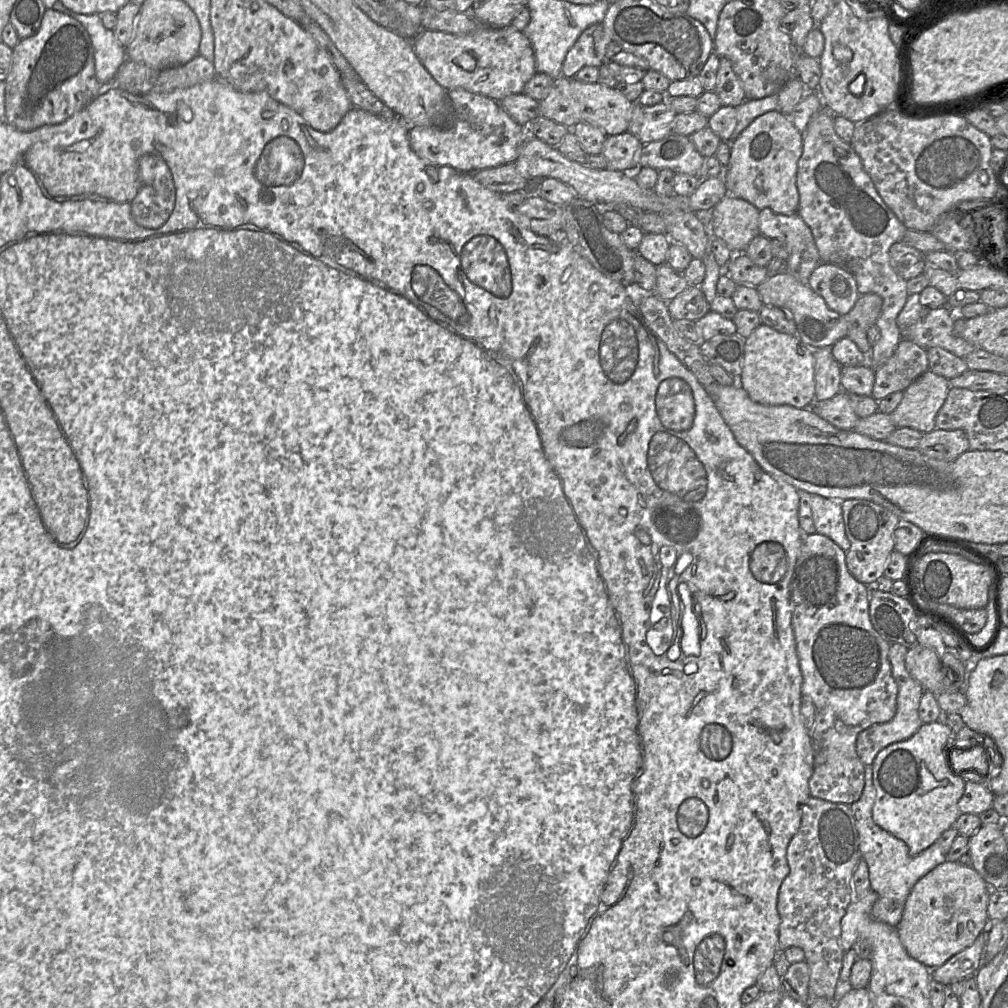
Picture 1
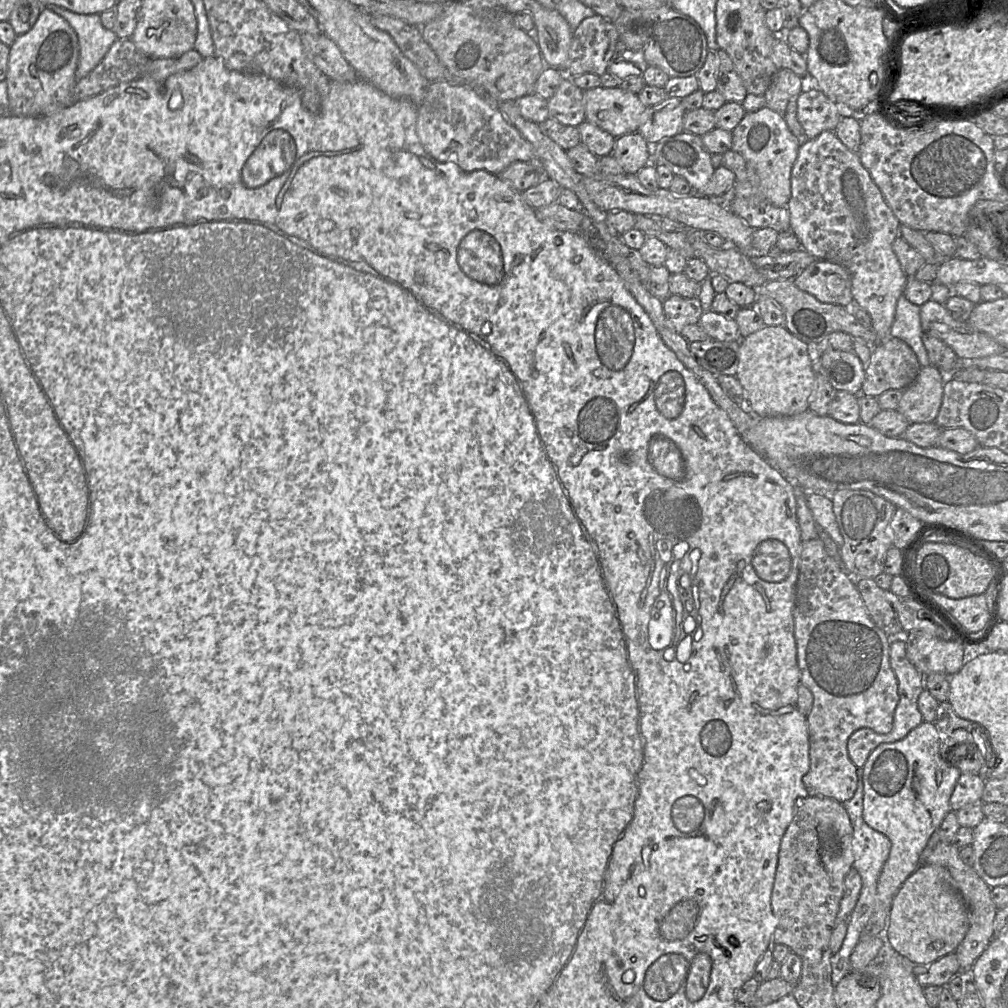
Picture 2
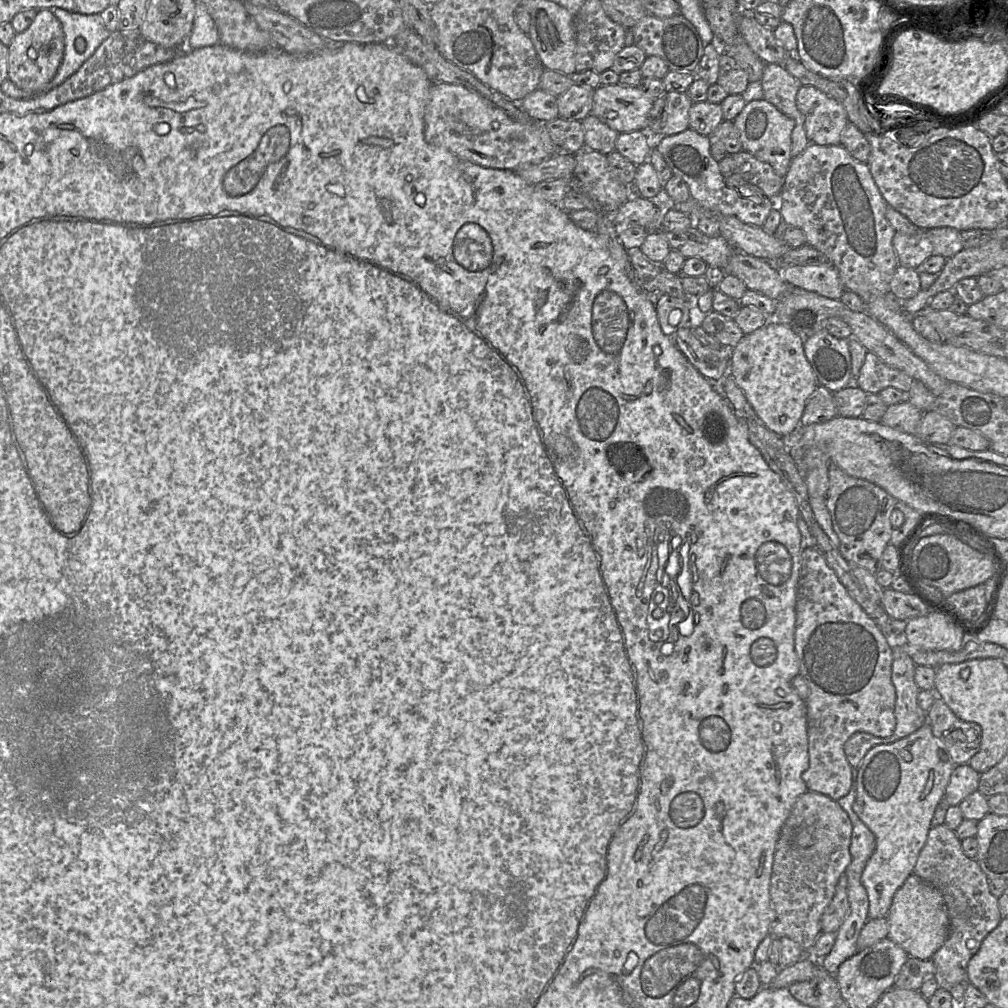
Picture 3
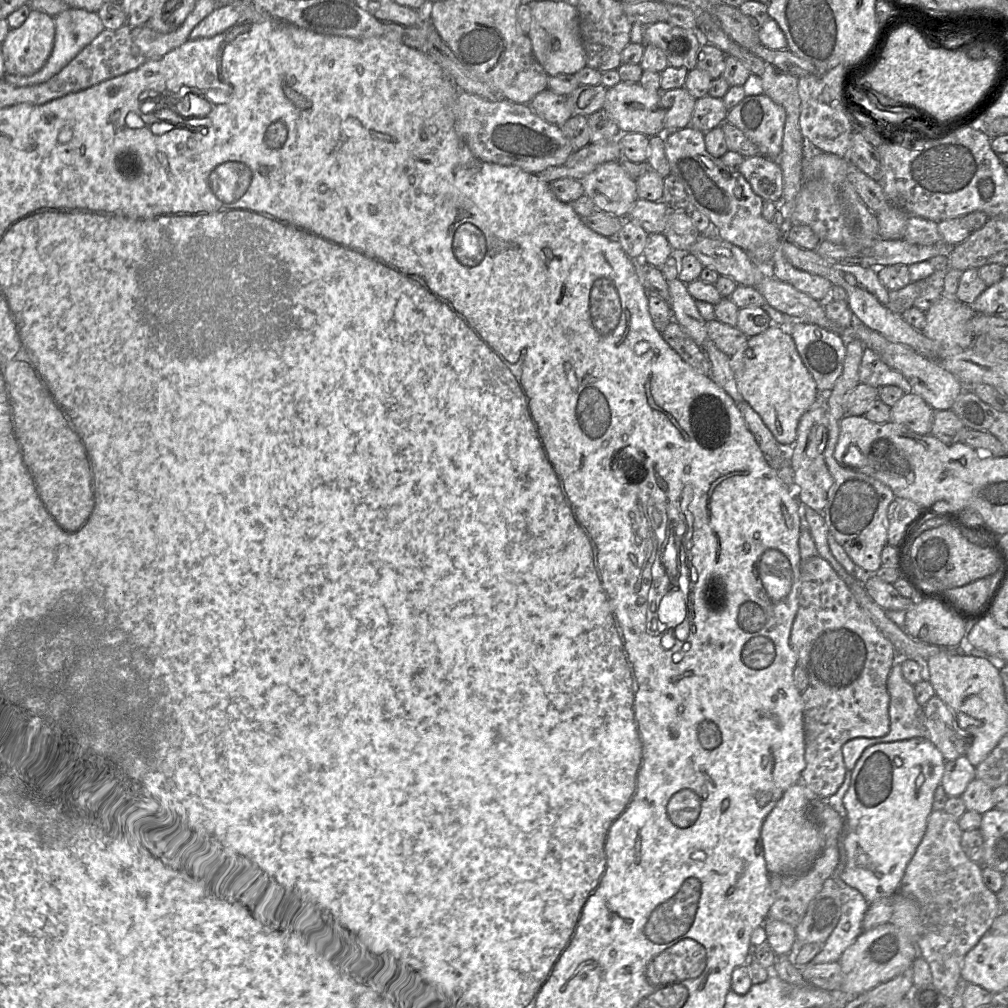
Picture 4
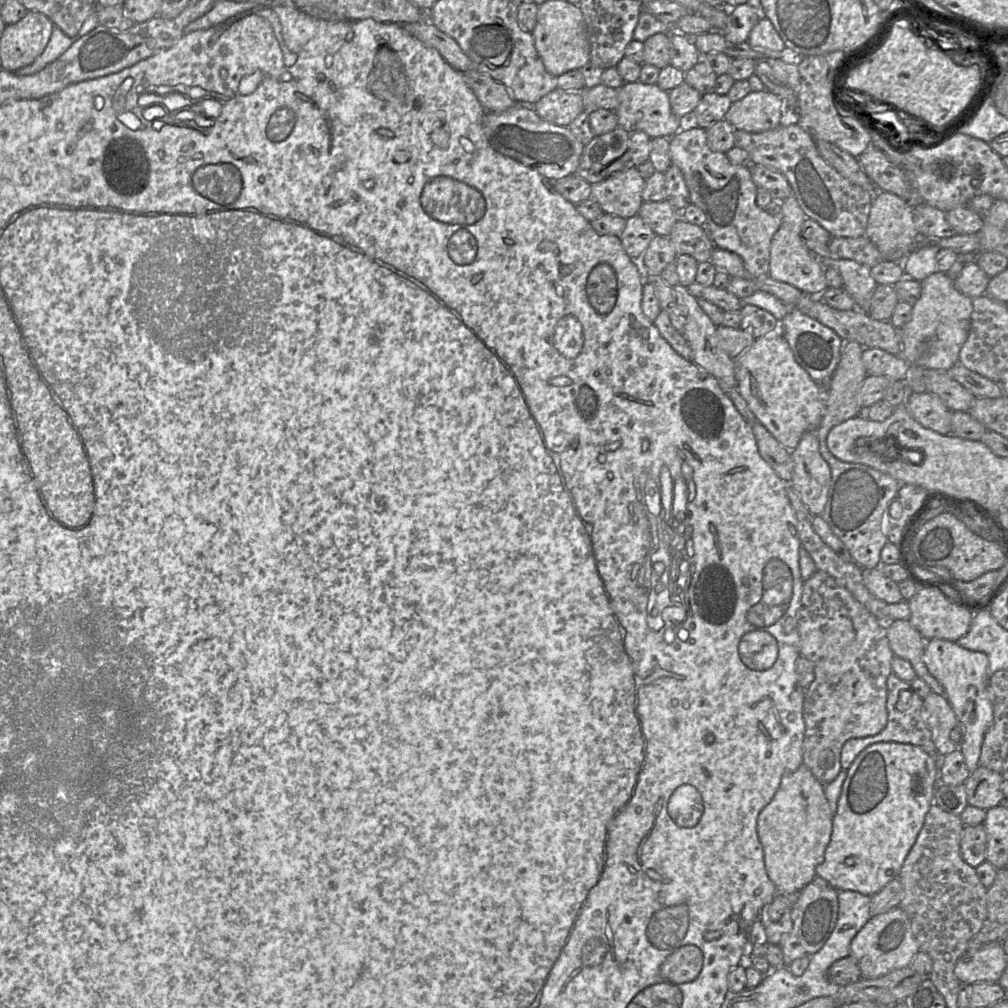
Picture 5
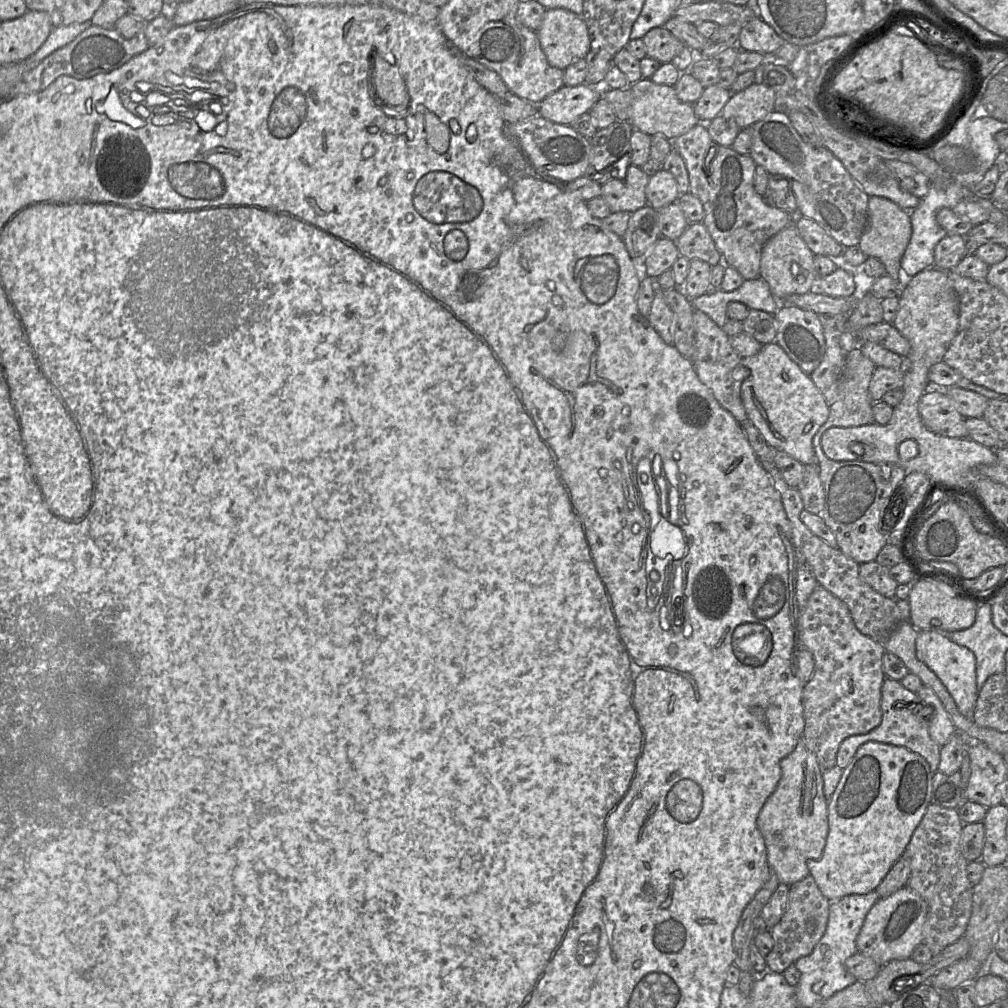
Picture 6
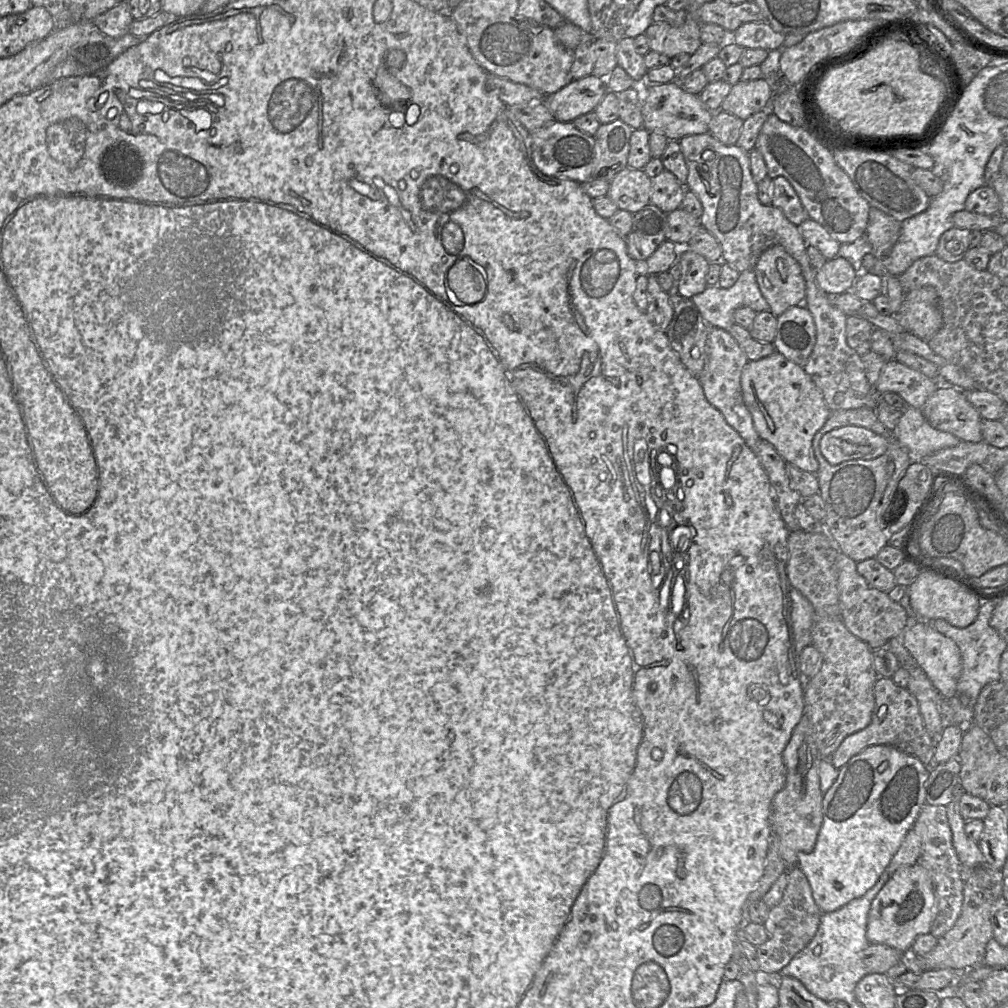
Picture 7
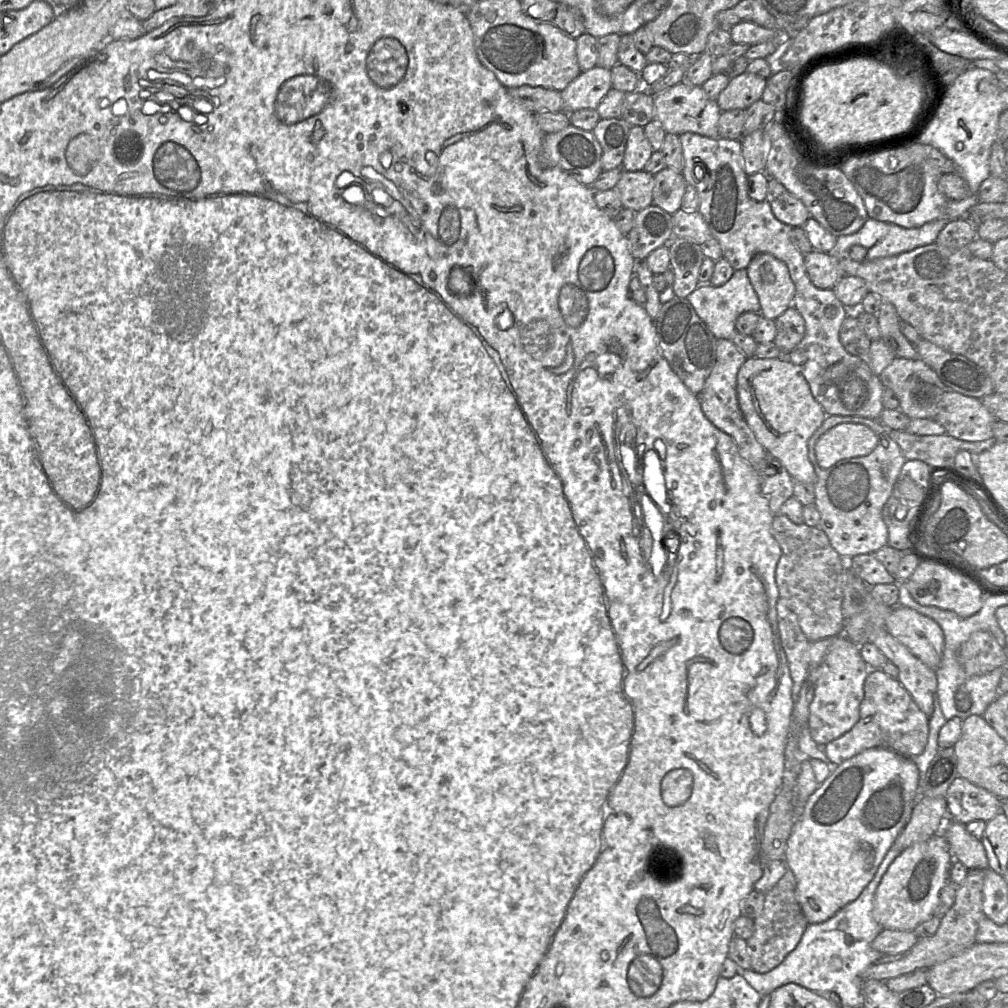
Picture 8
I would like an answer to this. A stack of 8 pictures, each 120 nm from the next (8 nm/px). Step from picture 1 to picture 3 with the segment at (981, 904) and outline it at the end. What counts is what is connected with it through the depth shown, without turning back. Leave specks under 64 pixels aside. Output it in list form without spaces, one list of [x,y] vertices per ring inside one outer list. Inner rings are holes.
[[[911,874],[896,891],[887,914],[888,938],[909,957],[931,959],[949,933],[949,917],[941,893],[915,874]]]

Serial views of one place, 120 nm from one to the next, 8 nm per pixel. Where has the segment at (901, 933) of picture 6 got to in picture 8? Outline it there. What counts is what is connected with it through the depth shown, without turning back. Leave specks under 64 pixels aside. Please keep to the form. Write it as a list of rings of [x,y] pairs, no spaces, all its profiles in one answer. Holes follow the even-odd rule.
[[[938,833],[928,840],[916,843],[903,850],[890,864],[875,892],[874,916],[883,929],[914,931],[921,923],[935,915],[940,893],[949,881],[949,869],[954,858],[943,833]]]

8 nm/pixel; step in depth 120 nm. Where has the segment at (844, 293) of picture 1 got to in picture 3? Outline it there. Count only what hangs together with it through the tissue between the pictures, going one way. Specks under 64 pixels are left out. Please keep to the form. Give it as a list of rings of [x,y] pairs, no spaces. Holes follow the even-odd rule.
[[[832,264],[793,265],[778,268],[792,287],[803,288],[821,296],[840,300],[845,288],[837,269]]]

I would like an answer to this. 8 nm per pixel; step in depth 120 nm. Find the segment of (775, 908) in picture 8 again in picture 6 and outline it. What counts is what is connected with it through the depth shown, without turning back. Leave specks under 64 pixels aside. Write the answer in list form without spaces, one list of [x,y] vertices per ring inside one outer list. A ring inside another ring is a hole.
[[[811,875],[789,886],[786,910],[780,921],[770,929],[773,947],[764,957],[767,971],[782,974],[799,958],[813,951],[826,930],[829,907],[830,901],[823,896]]]

